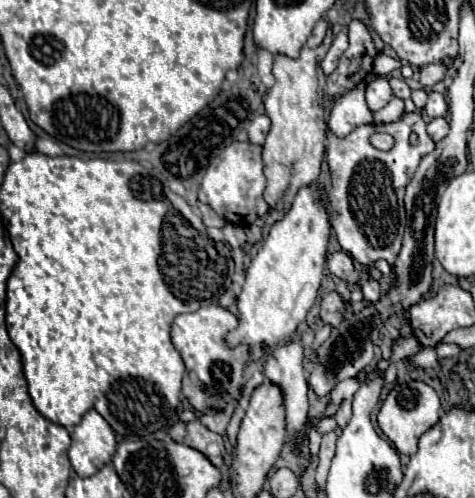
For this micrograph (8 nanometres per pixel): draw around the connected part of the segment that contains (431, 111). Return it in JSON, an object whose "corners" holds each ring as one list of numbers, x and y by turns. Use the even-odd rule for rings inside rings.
{"corners":[[429,93,429,101,425,105,425,113,429,117,443,117,447,113,447,101,441,93]]}

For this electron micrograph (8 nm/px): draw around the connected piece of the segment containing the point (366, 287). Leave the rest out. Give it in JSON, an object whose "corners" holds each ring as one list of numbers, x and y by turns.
{"corners":[[365,279,365,281,361,281,361,289,363,289,363,295,365,295,365,299,367,299,369,303,375,303,375,301,379,299,379,295,381,295,379,283,377,283,375,279]]}

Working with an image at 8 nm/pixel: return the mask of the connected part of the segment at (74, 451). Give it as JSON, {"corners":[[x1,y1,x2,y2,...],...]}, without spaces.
{"corners":[[87,411,71,435,71,467,77,475,89,477,111,461,115,445,115,433,109,423,97,411]]}

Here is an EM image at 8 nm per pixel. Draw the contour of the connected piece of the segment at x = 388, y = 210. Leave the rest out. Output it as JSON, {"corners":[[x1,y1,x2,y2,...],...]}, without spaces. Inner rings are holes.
{"corners":[[403,113,397,121,387,123,387,125,361,125,353,129,345,137,337,137,333,131,327,131,327,149,325,149,325,159,329,163,331,171,331,191,329,191,329,203,331,203,331,225,335,229,337,241,343,251,351,255,353,261,357,261,363,267,371,267,375,259,385,259,389,265,393,265,399,249,401,249,401,239,405,225,401,221,405,219,405,205,403,205,403,195,409,179,413,179,413,171,417,171,417,163,433,151,435,141,427,135,425,131,425,121,421,119,419,113],[375,131,385,131,393,135,395,145,391,151,379,151,373,145,369,145,369,135],[409,133,419,135,419,143,413,147,409,143]]}

